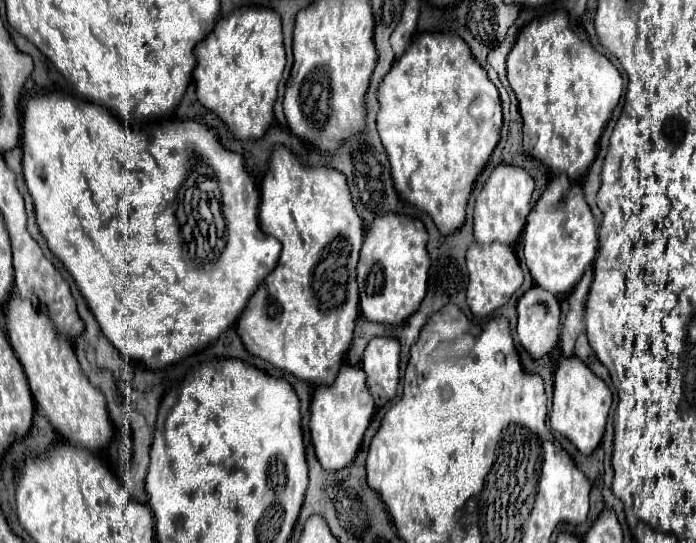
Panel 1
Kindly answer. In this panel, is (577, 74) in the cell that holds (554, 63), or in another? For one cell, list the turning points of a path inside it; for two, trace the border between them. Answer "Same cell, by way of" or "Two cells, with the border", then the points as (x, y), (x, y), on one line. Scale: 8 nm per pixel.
Same cell, by way of (559, 71)

